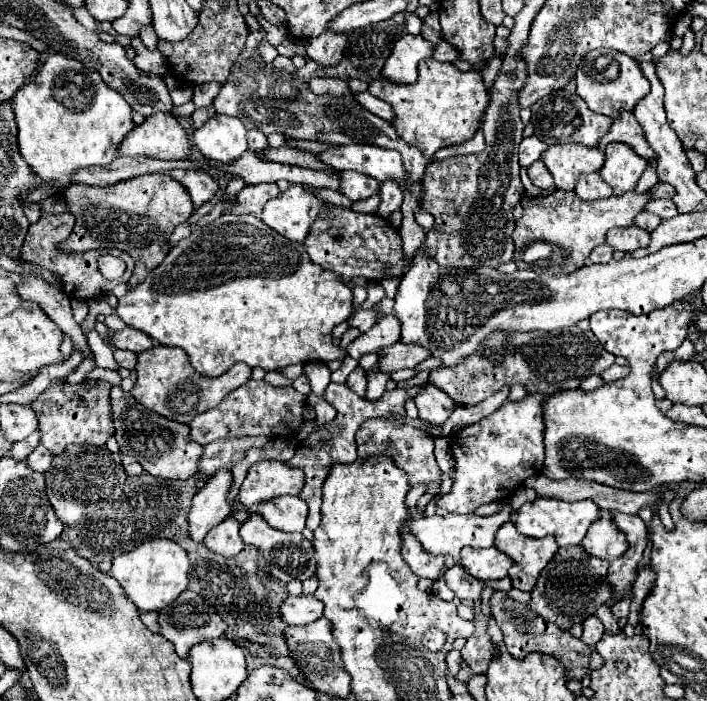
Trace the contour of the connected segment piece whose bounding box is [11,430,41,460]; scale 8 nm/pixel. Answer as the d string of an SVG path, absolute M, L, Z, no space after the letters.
M35 430L35 432L33 432L31 436L27 436L25 440L13 444L13 448L11 448L13 458L17 458L17 460L25 460L25 458L29 456L29 452L31 452L39 442L41 442L41 432Z

